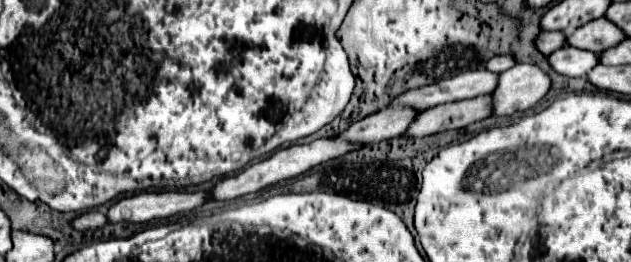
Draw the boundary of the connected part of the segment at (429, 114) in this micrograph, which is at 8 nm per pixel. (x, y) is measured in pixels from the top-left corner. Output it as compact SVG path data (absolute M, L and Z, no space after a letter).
M480 95L474 99L464 99L456 103L444 103L432 109L426 109L410 123L410 129L404 137L428 137L442 131L464 129L470 123L486 119L490 115L490 95Z

